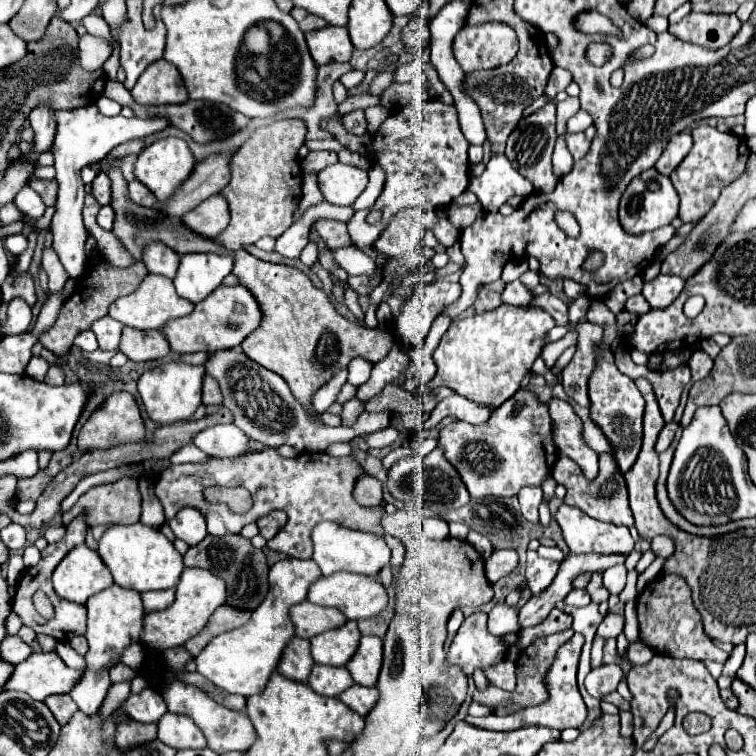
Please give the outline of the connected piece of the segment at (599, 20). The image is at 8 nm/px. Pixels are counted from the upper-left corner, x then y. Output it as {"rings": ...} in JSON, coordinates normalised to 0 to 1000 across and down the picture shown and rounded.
{"rings":[[[774,16],[774,19],[763,21],[763,37],[774,45],[787,45],[787,42],[819,45],[819,40],[800,21],[795,21],[790,16]]]}

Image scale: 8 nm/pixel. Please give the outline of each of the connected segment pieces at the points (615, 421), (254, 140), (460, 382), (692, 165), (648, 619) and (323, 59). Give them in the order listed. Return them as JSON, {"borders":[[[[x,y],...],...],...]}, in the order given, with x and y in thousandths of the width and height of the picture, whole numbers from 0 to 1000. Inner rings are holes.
{"borders":[[[[784,397],[782,407],[776,413],[776,421],[782,426],[790,429],[800,429],[800,439],[798,439],[798,450],[795,455],[787,458],[787,487],[784,495],[779,500],[779,526],[782,526],[782,553],[798,566],[798,571],[803,574],[803,579],[811,585],[813,590],[813,603],[816,603],[816,614],[821,616],[824,624],[829,624],[837,614],[837,608],[845,601],[848,593],[848,579],[851,579],[851,540],[853,540],[853,529],[848,524],[848,519],[843,516],[840,505],[821,495],[816,489],[813,481],[813,471],[808,466],[808,452],[813,450],[816,439],[811,434],[811,413],[800,405],[798,397]]],[[[369,159],[335,175],[335,180],[306,209],[306,241],[295,249],[303,267],[306,294],[287,320],[298,328],[321,328],[348,312],[372,312],[385,299],[388,278],[398,265],[398,233],[393,198],[403,188],[403,164],[398,159]]],[[[663,402],[655,410],[599,426],[573,466],[578,495],[565,511],[594,511],[620,529],[657,540],[687,516],[687,505],[718,460],[721,439],[731,431],[734,423],[718,407],[687,407],[676,402]]],[[[938,164],[919,167],[914,180],[919,188],[914,201],[903,209],[903,214],[885,233],[901,262],[898,288],[903,291],[903,296],[922,294],[933,286],[933,280],[938,280],[938,275],[948,265],[954,249],[964,241],[970,241],[972,233],[980,233],[980,228],[985,225],[985,214],[993,204],[985,183],[967,177],[967,175],[951,175],[948,169],[943,169]]],[[[874,759],[872,765],[866,765],[843,791],[843,817],[845,817],[848,847],[869,865],[880,865],[890,870],[943,873],[954,878],[964,868],[962,862],[951,860],[933,839],[927,815],[914,794],[914,778],[909,775],[906,767],[901,767],[901,762]],[[851,786],[866,786],[866,788],[851,788]]],[[[433,34],[419,42],[406,42],[403,50],[419,87],[459,82],[470,66],[456,34]]]]}

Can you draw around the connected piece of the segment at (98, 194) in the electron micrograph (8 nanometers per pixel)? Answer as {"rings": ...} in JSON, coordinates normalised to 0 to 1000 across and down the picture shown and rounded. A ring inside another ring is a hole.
{"rings":[[[131,228],[128,235],[123,238],[123,259],[126,265],[139,272],[147,267],[147,254],[144,254],[144,233],[139,228]]]}

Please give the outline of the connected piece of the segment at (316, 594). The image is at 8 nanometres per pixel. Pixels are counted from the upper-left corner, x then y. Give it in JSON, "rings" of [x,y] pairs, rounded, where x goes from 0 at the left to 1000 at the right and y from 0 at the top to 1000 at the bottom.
{"rings":[[[446,757],[443,762],[425,762],[419,770],[411,772],[406,794],[422,802],[443,802],[448,804],[462,820],[483,820],[496,817],[512,804],[515,788],[507,772],[493,762],[478,762],[478,759],[462,759],[462,757]]]}

